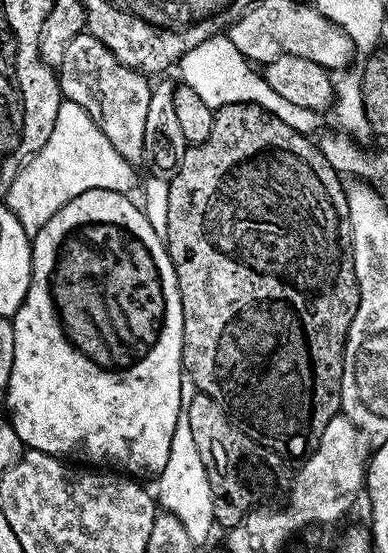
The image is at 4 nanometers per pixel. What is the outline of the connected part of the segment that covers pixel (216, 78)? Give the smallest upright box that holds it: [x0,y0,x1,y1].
[179,34,319,133]

